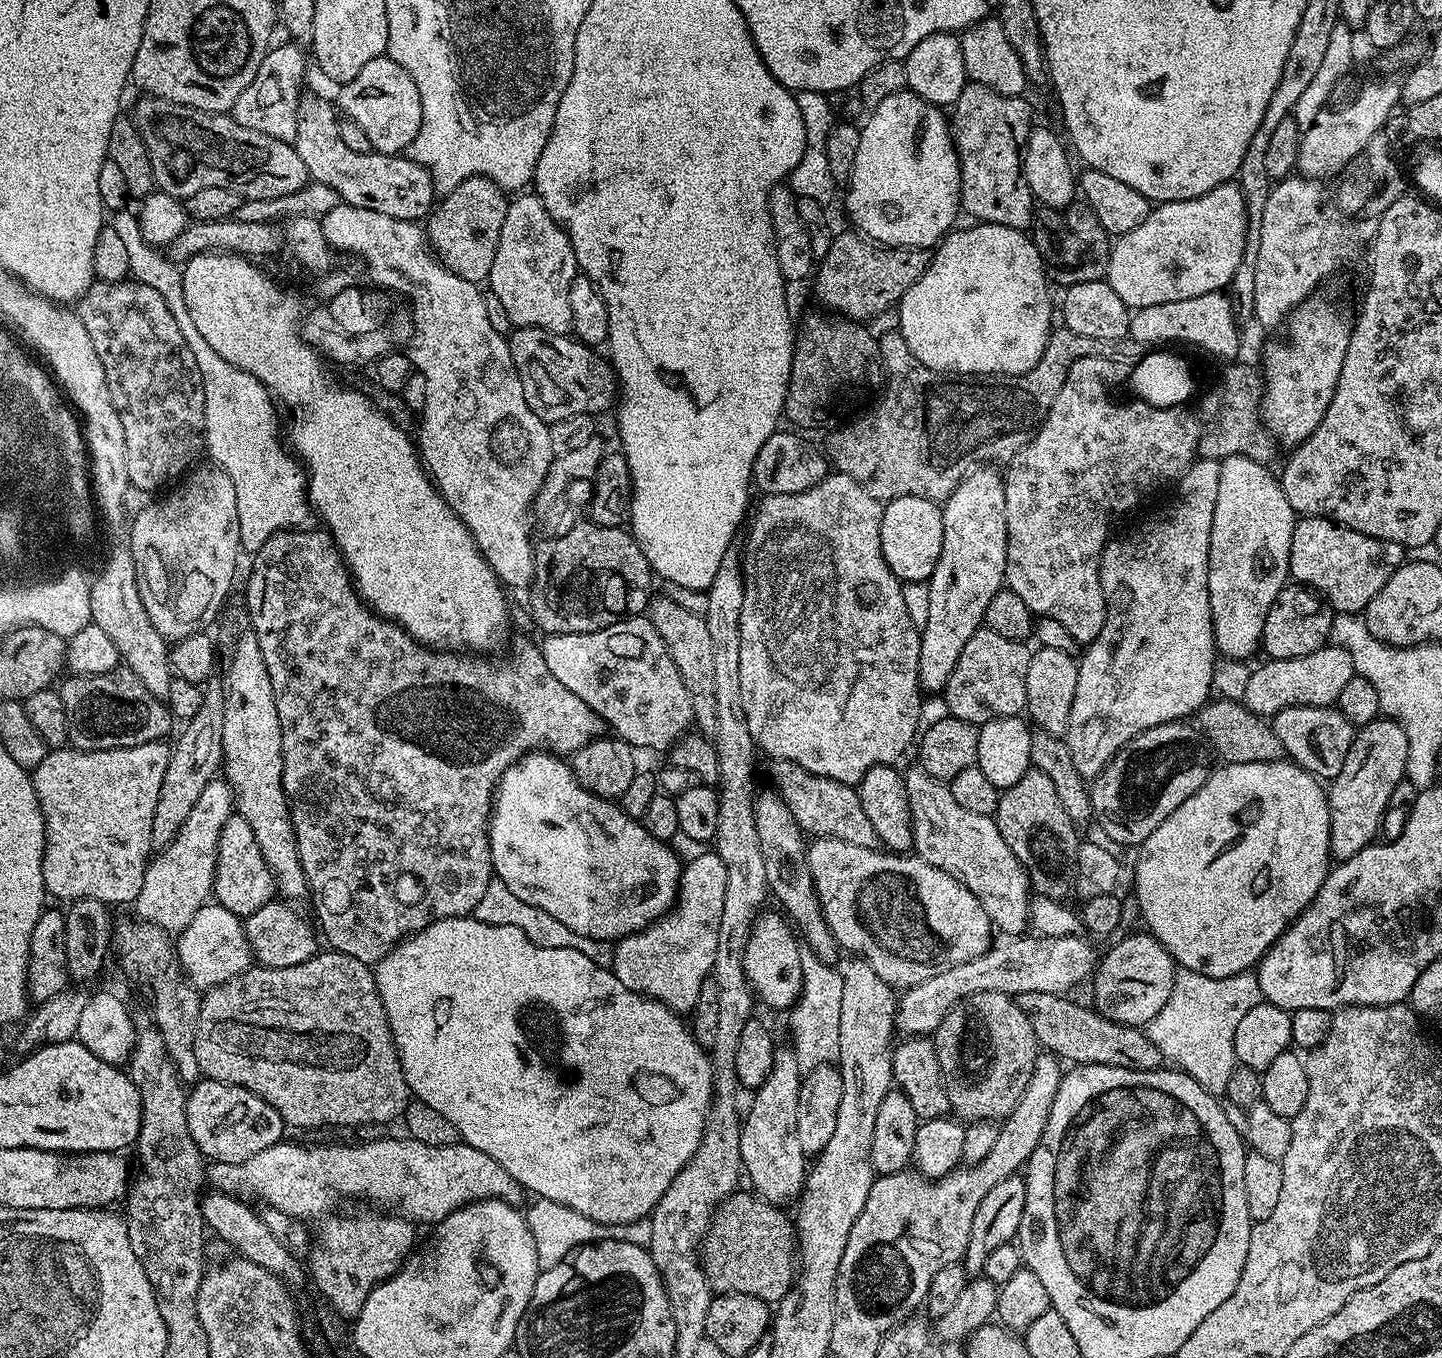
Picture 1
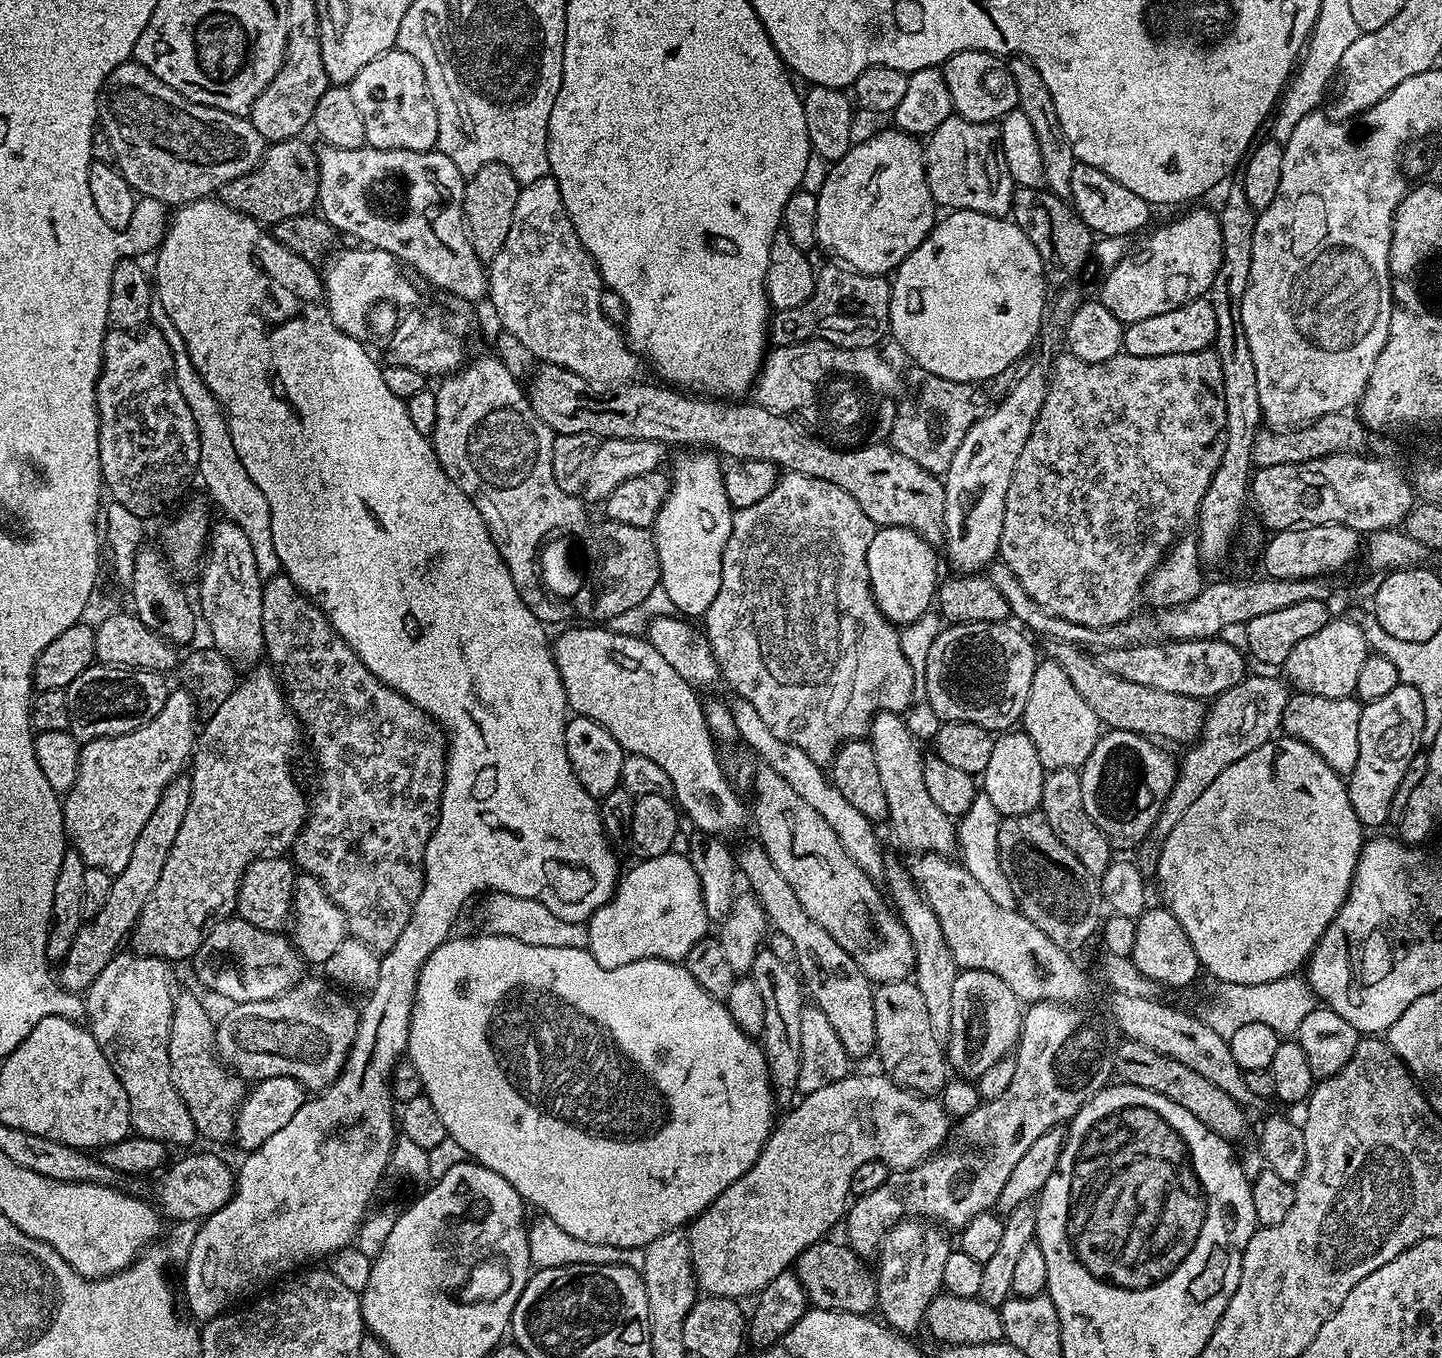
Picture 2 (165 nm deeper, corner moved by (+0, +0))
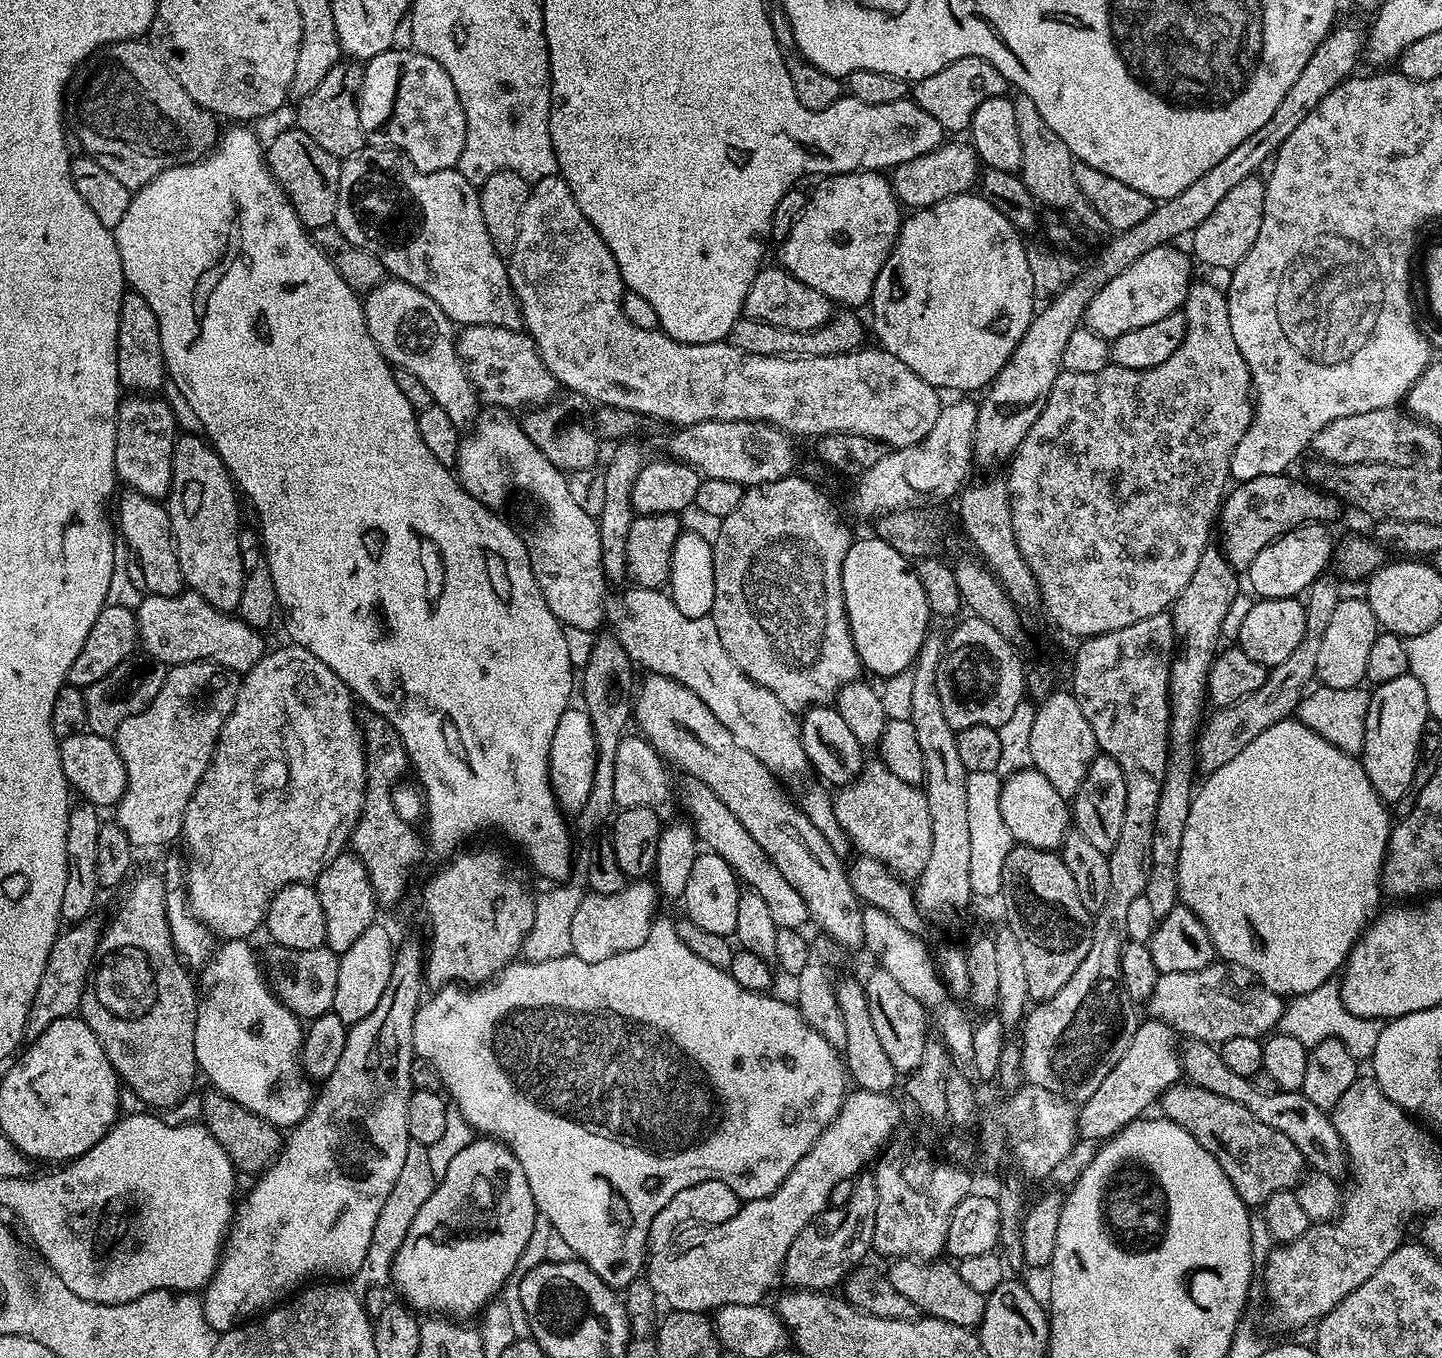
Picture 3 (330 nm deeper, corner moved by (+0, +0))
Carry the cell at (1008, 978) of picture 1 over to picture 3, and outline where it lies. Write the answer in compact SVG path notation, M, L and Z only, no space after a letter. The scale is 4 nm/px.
M1214 962L1202 970L1162 972L1156 988L1146 1001L1147 1015L1171 1025L1181 1037L1217 1046L1225 1044L1230 1038L1260 1040L1267 1037L1280 1023L1285 997L1263 986L1239 988L1227 970L1223 963Z

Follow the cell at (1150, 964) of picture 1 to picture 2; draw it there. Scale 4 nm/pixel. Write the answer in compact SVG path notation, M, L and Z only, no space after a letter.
M1163 906L1152 907L1145 907L1144 913L1135 917L1134 950L1130 957L1132 965L1157 986L1164 987L1165 984L1168 988L1184 988L1196 975L1201 975L1198 954L1194 954L1194 946L1190 946L1186 930L1178 918L1174 918L1172 911Z

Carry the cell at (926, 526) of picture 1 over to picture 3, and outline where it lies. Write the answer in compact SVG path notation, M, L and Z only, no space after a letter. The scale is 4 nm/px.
M853 539L846 550L846 562L842 562L842 594L858 658L867 671L869 668L874 675L880 676L879 678L887 678L896 676L899 672L907 672L915 665L924 637L930 631L930 613L922 582L916 577L909 557L903 556L898 550L894 550L894 546L882 539L871 539Z

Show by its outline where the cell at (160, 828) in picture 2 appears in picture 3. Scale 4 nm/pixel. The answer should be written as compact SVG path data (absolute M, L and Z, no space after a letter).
M89 918L65 927L56 937L50 950L50 958L46 958L46 970L42 970L42 982L38 982L38 994L30 1006L26 1029L29 1041L36 1040L42 1034L42 1030L46 1030L46 1026L79 1013L88 974L92 971L93 960L96 959L96 947L100 941L101 931L101 921Z

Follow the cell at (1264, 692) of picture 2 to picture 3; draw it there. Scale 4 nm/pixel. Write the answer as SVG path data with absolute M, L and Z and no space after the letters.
M1325 572L1311 584L1304 600L1307 610L1306 633L1294 654L1290 654L1286 661L1269 669L1264 684L1254 692L1230 706L1215 709L1214 714L1211 713L1207 717L1197 739L1197 769L1201 773L1208 775L1214 770L1221 769L1235 754L1262 734L1263 730L1269 729L1279 721L1289 719L1295 713L1305 690L1313 683L1311 680L1315 679L1321 638L1342 598L1338 582L1340 583L1340 580L1337 575Z

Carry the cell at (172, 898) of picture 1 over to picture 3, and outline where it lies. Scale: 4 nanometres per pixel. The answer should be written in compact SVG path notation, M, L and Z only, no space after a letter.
M291 642L285 644L285 648L276 648L273 652L272 649L265 651L263 658L260 659L249 672L243 673L240 681L240 689L238 690L238 698L234 702L234 710L230 714L230 718L226 718L226 722L222 726L210 766L206 770L206 774L202 774L202 778L198 782L198 786L194 790L190 802L186 806L186 814L184 815L182 845L184 844L185 850L188 851L188 864L186 860L186 871L182 876L182 888L188 897L188 906L192 909L194 915L206 925L213 937L219 938L221 941L243 940L251 937L251 932L254 931L259 924L261 927L261 925L265 923L268 915L268 907L274 898L274 894L278 894L278 890L282 890L291 884L307 884L315 881L316 875L327 866L328 862L345 851L346 845L349 843L352 831L354 830L354 826L356 825L356 820L364 808L364 790L368 782L368 775L364 772L364 734L362 731L362 724L358 716L356 720L355 708L358 708L357 701L354 699L352 691L342 682L342 678L338 678L338 674L334 674L334 670L330 670L330 666L326 666L326 662L321 662L318 658L314 658L314 654L310 654L310 650L306 650L302 646L298 646Z

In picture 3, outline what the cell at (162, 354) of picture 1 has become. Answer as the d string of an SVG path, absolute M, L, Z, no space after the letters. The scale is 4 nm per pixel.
M128 394L116 415L114 466L116 479L125 489L163 501L172 487L172 463L178 425L167 399L156 394Z

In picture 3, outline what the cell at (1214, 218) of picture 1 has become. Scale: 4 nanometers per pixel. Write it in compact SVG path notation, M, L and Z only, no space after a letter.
M1163 244L1158 246L1152 252L1142 254L1138 262L1134 262L1126 270L1122 270L1120 276L1110 278L1096 292L1096 299L1091 300L1088 304L1086 313L1086 326L1090 330L1097 332L1100 337L1109 342L1116 340L1122 332L1126 330L1138 330L1138 326L1158 322L1160 316L1165 316L1171 312L1183 309L1184 293L1186 286L1193 283L1191 259L1184 260L1180 252L1175 252L1175 247Z

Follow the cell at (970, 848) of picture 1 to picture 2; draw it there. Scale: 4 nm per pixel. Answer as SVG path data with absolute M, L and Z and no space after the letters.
M882 711L872 720L868 740L874 750L881 785L886 793L889 823L897 840L912 854L925 852L949 855L957 847L957 827L953 819L942 813L927 793L923 753L904 718L896 712Z

